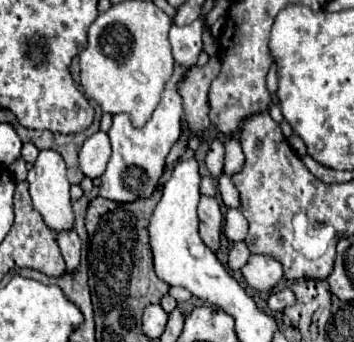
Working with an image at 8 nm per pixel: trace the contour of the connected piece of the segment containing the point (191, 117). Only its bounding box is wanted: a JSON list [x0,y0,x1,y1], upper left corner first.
[178,55,220,133]

